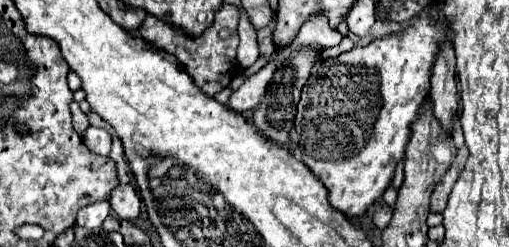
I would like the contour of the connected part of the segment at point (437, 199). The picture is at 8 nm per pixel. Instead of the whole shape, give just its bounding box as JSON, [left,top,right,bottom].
[431,147,469,213]

